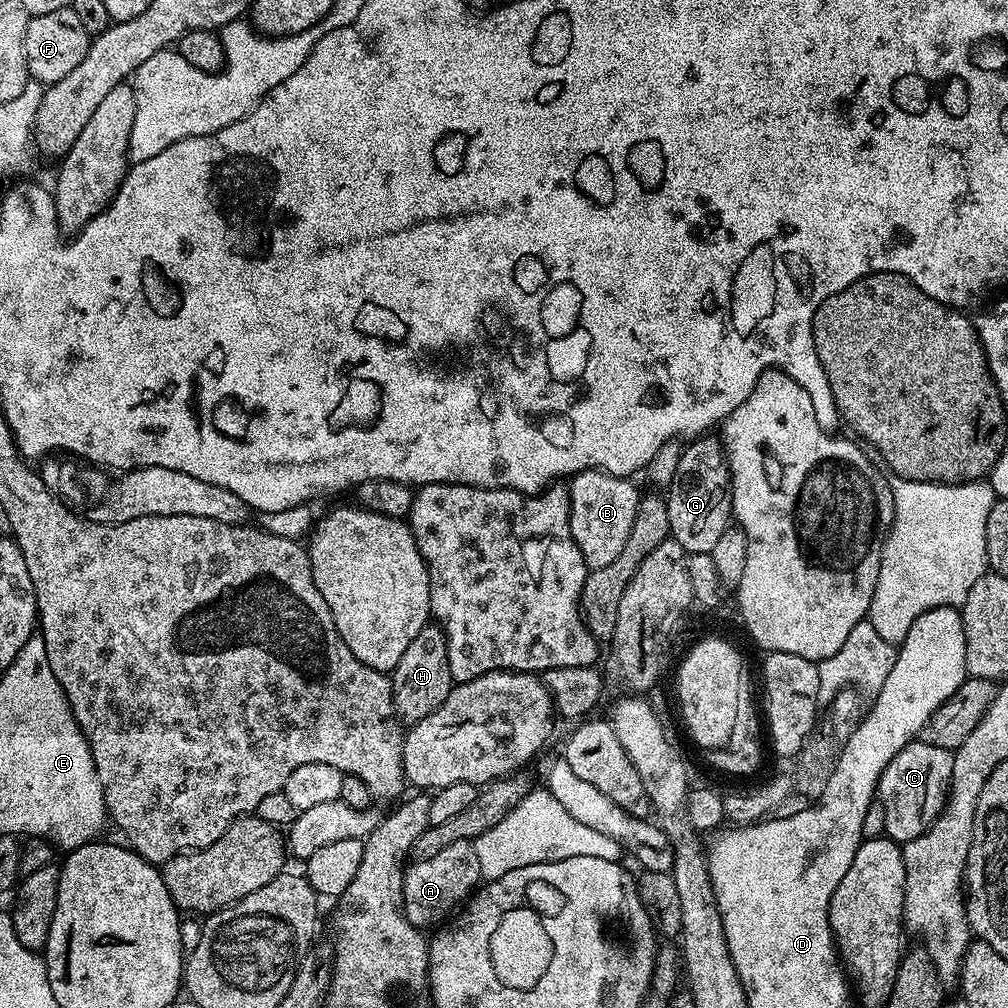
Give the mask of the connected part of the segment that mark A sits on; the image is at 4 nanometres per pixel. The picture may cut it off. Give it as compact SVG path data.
M470 840L450 842L450 846L445 846L438 854L434 854L434 858L407 865L404 873L404 914L415 928L435 929L449 919L448 912L455 913L477 891L481 880L475 843Z

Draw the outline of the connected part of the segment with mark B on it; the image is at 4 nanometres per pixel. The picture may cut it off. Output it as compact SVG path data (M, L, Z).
M600 470L577 472L571 477L570 530L589 569L614 562L614 558L618 558L618 550L626 546L626 538L630 538L630 526L634 526L642 495L641 489L636 489L632 482L628 478L606 478Z

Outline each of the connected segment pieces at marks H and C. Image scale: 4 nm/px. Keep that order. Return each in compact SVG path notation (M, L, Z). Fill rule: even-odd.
M430 622L422 630L418 630L414 642L410 642L406 654L402 654L402 662L398 662L398 666L390 674L390 679L394 710L405 725L417 724L419 720L438 710L438 706L442 706L454 686L454 681L450 674L446 634L439 624Z
M919 738L906 745L882 770L878 785L878 801L884 811L883 835L903 846L918 838L935 822L948 799L948 788L952 785L953 749L930 746Z

